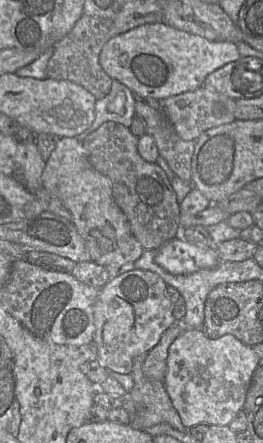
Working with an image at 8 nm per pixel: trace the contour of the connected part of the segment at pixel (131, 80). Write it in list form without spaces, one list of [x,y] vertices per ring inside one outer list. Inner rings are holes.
[[[150,23],[111,38],[100,52],[99,63],[113,80],[124,84],[137,98],[161,101],[198,89],[209,74],[240,58],[234,42],[209,41],[164,23]]]

